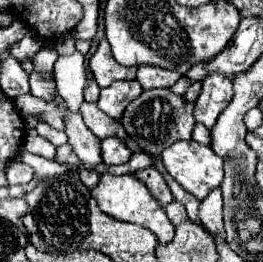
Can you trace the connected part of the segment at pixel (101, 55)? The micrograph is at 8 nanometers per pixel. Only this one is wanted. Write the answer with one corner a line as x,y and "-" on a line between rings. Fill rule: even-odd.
106,39
100,41
96,53
90,59
90,69
94,73
94,79
100,87
110,87
114,81
130,81
136,79
136,67
122,67
114,61
110,45

